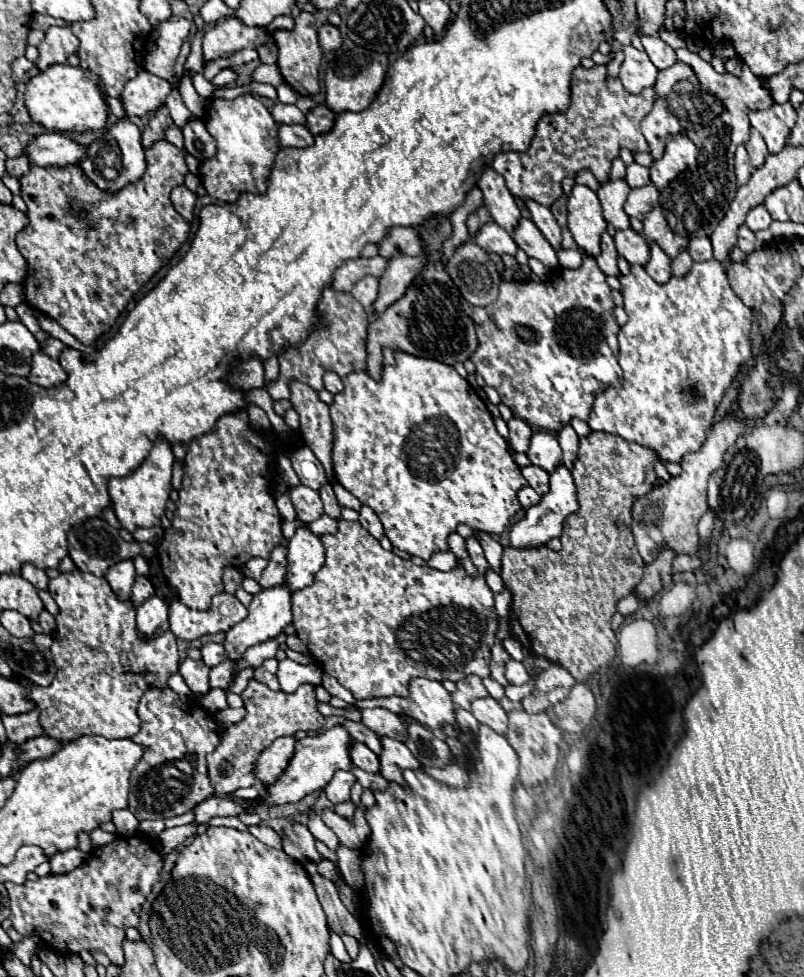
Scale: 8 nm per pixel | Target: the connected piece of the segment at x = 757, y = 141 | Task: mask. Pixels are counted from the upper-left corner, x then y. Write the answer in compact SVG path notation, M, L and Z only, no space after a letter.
M751 130L751 138L749 142L745 144L747 152L749 152L749 158L751 158L751 164L757 168L757 166L763 166L765 158L769 156L769 150L761 138L761 134L757 134L757 130Z

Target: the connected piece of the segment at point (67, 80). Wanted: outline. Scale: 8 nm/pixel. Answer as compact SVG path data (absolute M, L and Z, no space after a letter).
M53 64L45 72L39 72L35 78L31 78L25 90L25 106L31 118L41 126L79 134L87 130L101 130L109 114L107 94L101 90L101 86L97 86L97 78L93 78L89 70L71 64Z

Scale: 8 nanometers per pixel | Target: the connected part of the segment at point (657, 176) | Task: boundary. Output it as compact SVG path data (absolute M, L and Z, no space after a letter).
M685 134L669 136L665 156L661 160L655 160L655 164L651 166L651 182L659 190L665 190L665 186L669 186L669 182L673 182L677 174L697 162L697 154L699 152L695 144Z

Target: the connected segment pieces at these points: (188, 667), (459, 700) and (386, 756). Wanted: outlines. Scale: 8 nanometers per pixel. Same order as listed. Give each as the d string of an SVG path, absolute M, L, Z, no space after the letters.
M185 658L185 660L179 664L179 674L183 676L185 684L187 684L195 694L207 694L207 690L209 690L209 668L205 666L203 660Z
M467 676L461 682L457 682L457 692L453 694L453 702L465 710L471 710L471 702L477 698L487 698L489 692L483 686L483 680L479 676Z
M383 738L383 752L379 754L381 760L381 776L387 782L397 782L399 786L407 786L403 780L403 770L417 770L421 762L411 754L411 750L393 738Z

